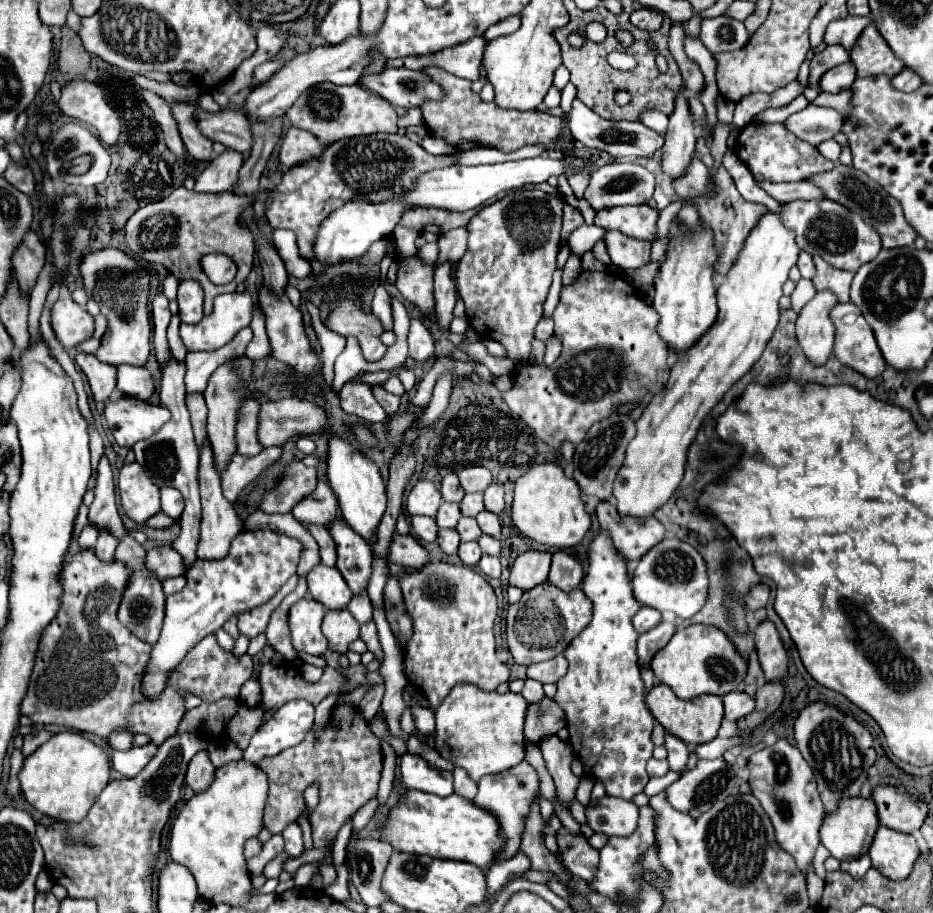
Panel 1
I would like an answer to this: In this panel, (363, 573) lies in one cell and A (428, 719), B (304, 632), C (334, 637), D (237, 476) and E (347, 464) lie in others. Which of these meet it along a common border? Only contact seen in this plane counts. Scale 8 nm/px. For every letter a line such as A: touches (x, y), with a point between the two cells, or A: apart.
A: apart
B: apart
C: apart
D: apart
E: touches (350, 525)

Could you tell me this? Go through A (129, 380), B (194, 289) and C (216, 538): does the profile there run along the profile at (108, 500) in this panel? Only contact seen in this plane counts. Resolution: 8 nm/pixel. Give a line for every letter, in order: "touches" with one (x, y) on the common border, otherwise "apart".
A: apart
B: apart
C: apart

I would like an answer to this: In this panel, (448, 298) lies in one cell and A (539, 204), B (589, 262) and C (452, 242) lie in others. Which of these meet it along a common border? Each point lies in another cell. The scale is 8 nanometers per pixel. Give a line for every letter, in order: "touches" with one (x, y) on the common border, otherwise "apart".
A: touches (454, 279)
B: apart
C: touches (447, 259)

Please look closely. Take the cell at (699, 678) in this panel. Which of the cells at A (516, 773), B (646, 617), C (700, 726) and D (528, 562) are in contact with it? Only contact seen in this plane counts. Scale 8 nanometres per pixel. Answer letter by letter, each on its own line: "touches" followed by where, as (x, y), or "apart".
A: apart
B: apart
C: touches (686, 699)
D: apart

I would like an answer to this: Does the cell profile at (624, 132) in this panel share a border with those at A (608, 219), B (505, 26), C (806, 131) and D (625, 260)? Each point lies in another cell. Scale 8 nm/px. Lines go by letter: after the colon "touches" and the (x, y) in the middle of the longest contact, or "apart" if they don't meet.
A: apart
B: apart
C: apart
D: apart

